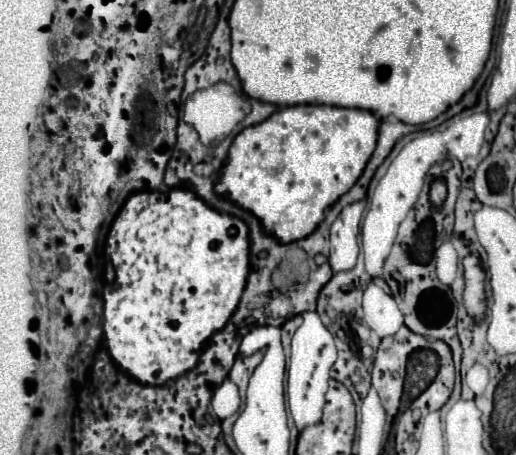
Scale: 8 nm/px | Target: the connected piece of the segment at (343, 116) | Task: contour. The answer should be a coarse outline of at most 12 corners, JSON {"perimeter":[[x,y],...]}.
{"perimeter":[[280,108],[234,138],[214,192],[280,244],[356,184],[368,110]]}

